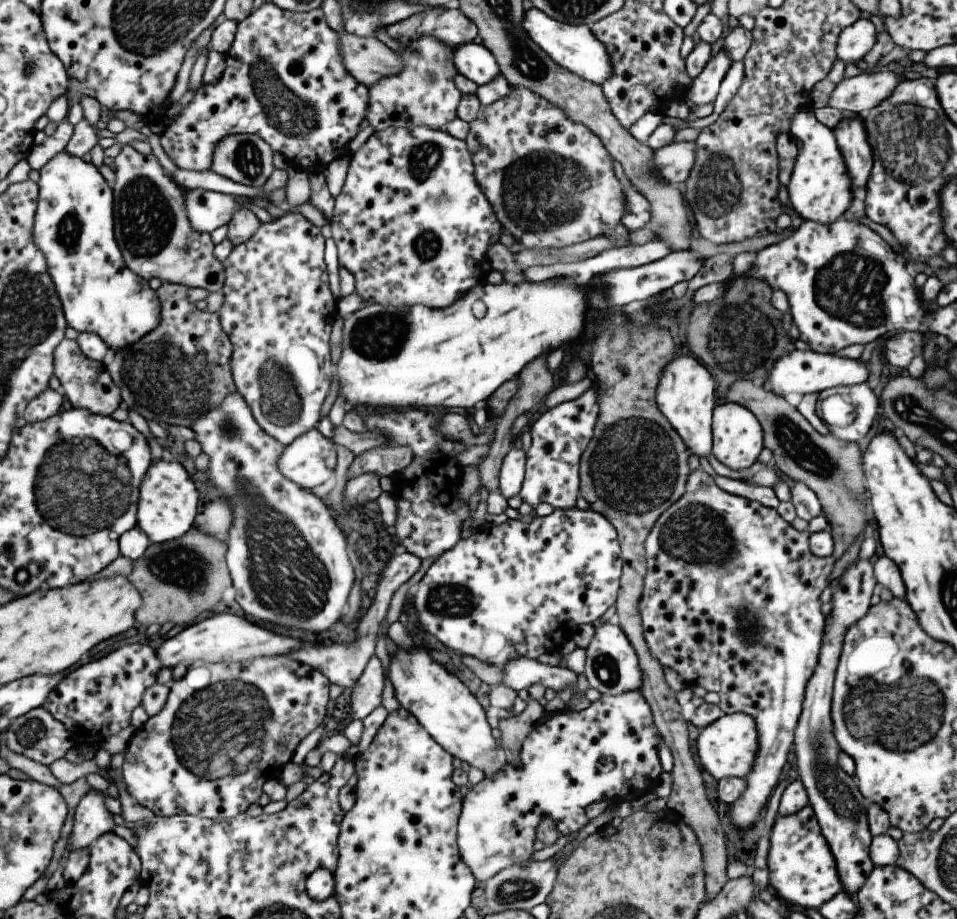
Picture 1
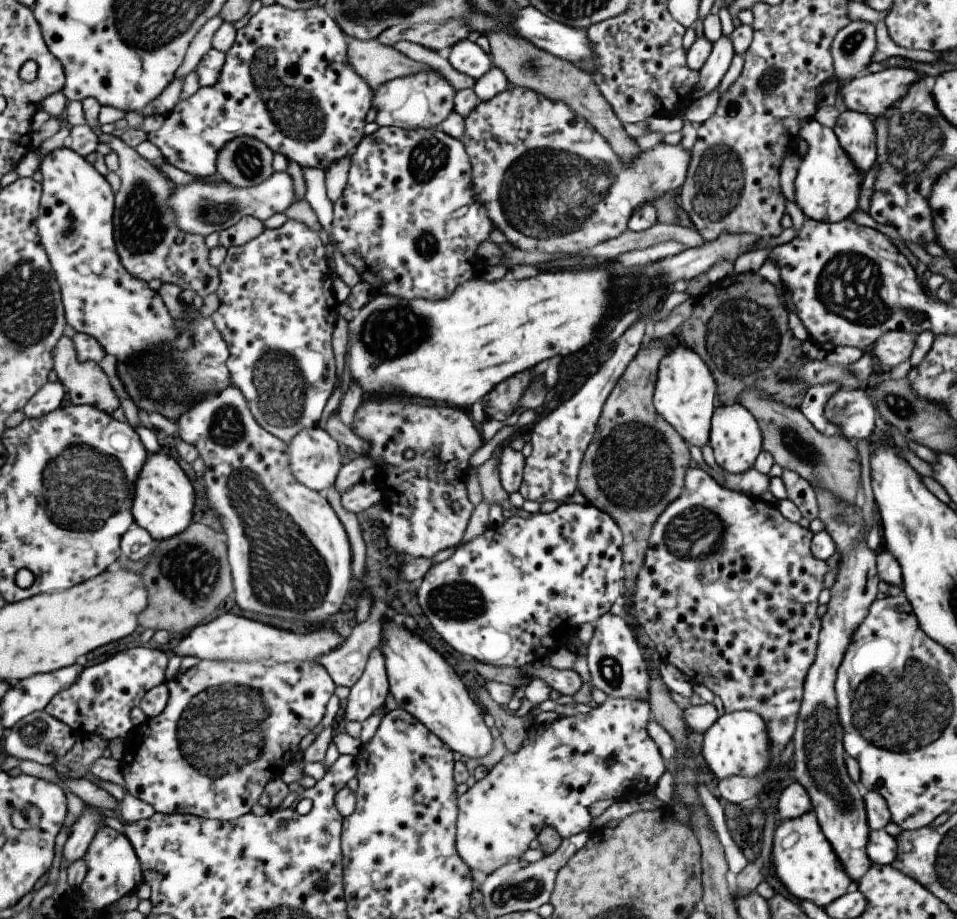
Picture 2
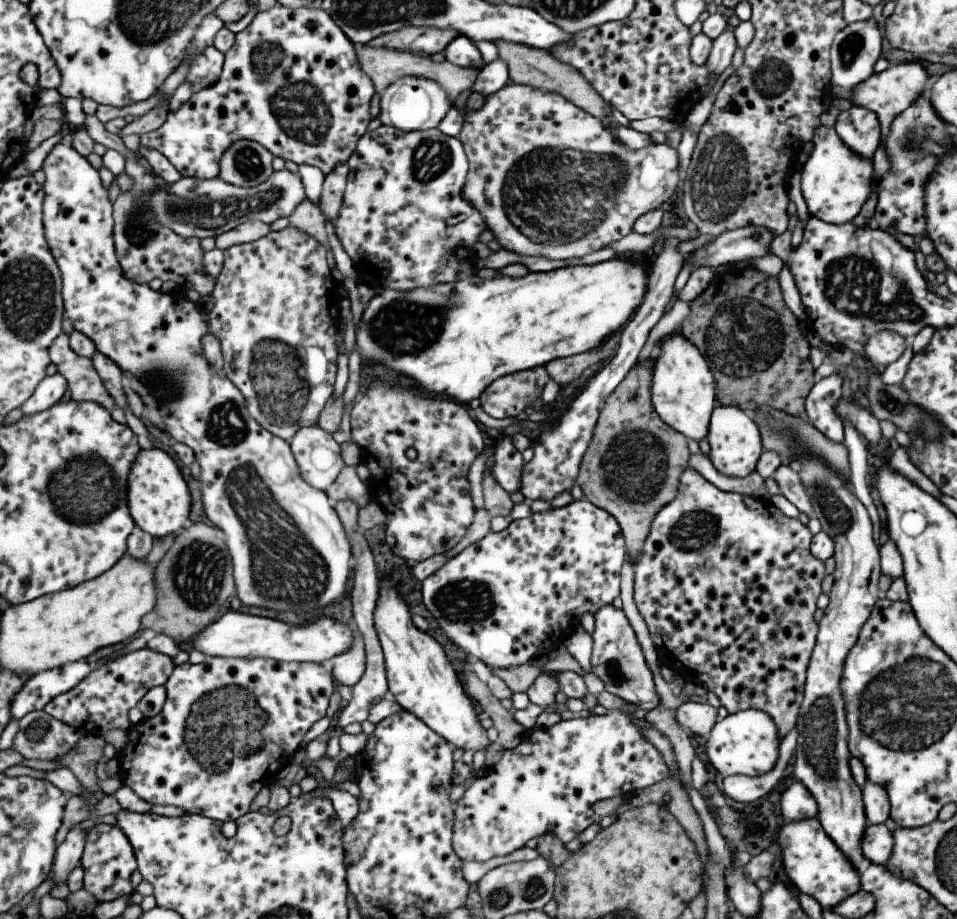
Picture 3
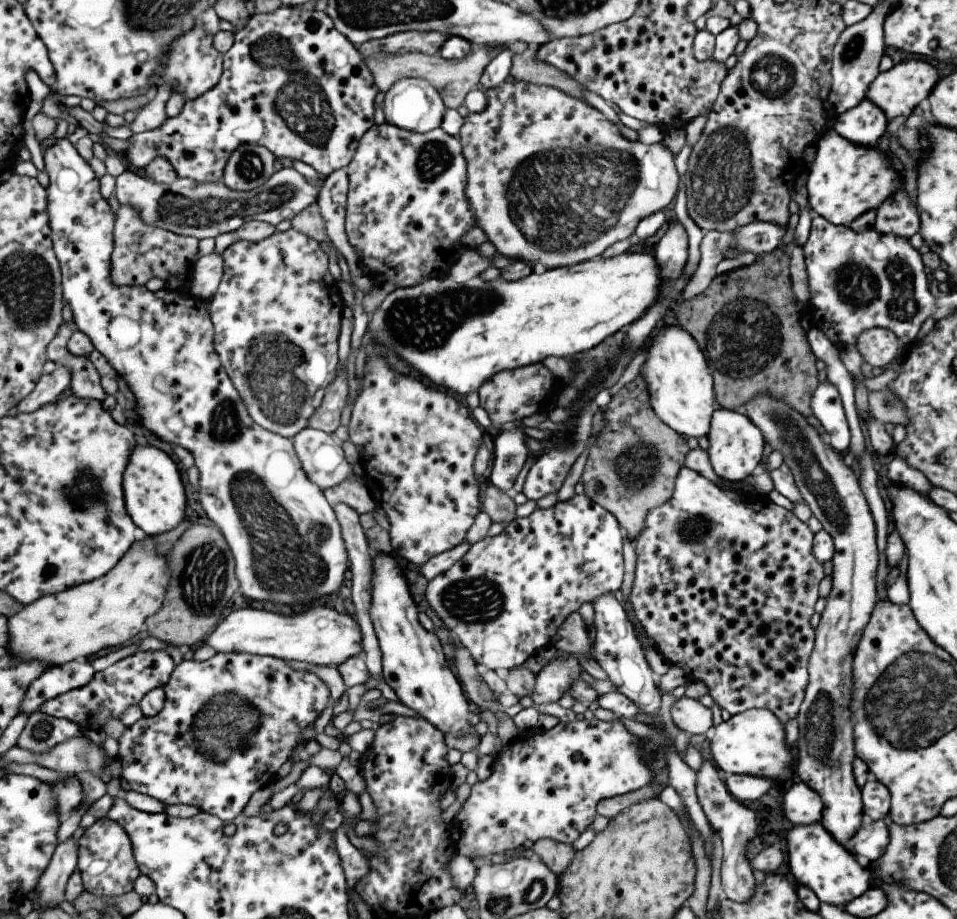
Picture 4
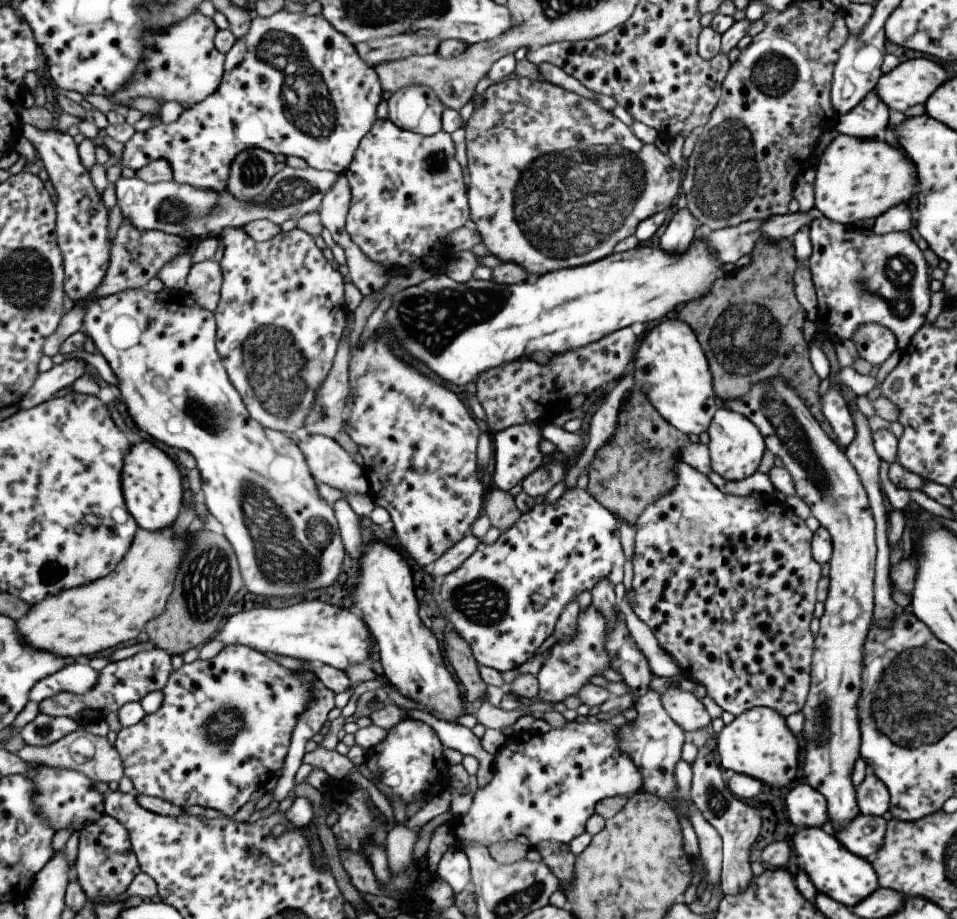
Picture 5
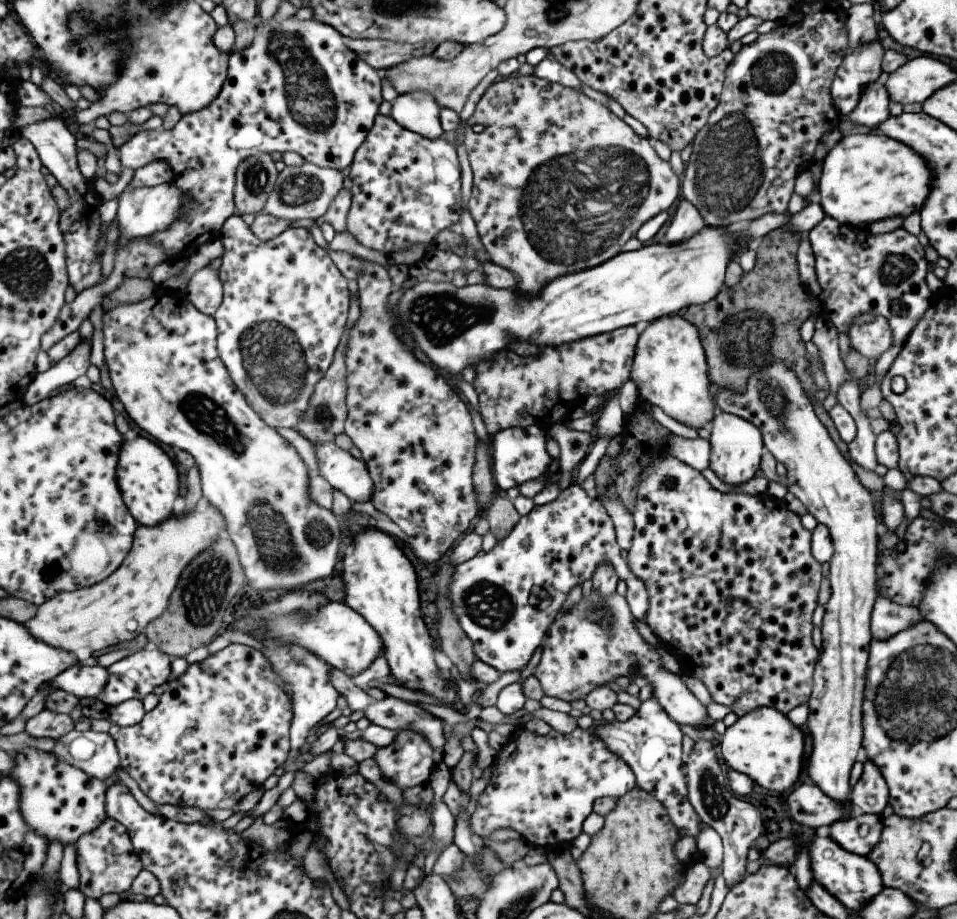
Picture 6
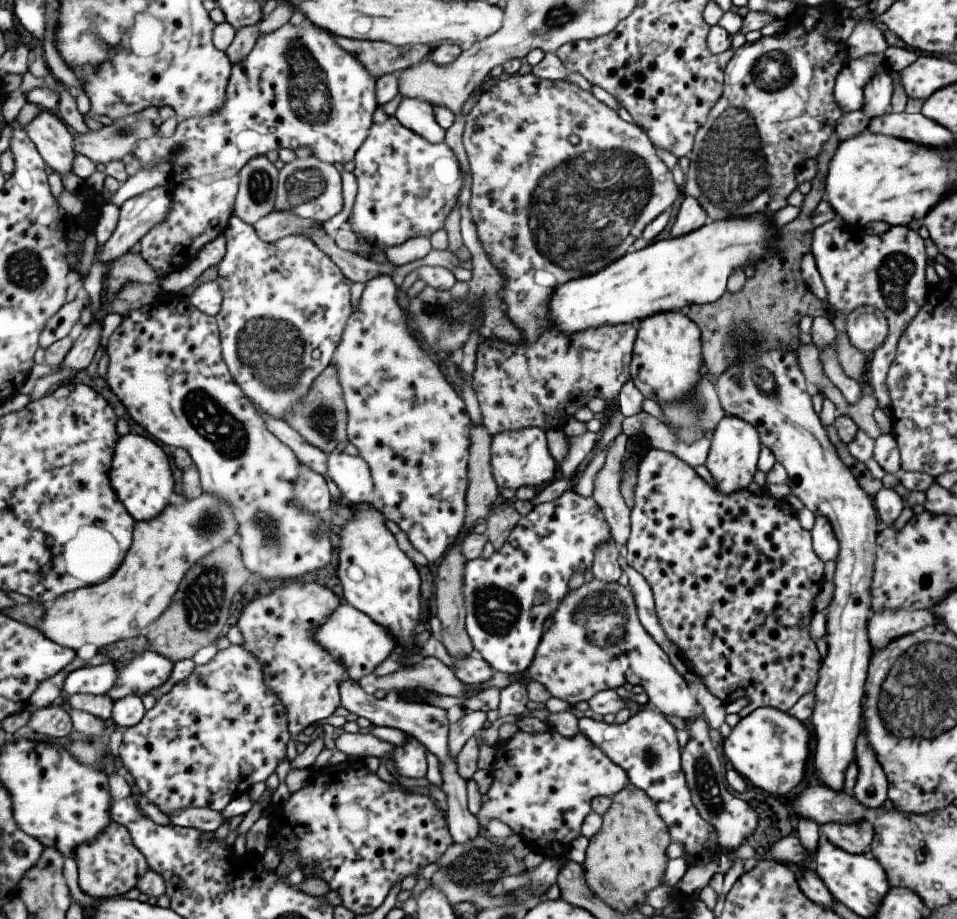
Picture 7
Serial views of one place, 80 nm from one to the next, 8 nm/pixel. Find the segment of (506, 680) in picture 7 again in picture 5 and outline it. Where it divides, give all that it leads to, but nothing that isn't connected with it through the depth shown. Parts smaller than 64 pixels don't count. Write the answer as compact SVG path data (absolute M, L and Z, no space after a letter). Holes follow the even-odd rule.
M591 604L578 609L575 634L570 639L559 639L547 649L547 657L535 675L538 682L537 701L561 702L567 696L576 696L589 682L600 681L603 670L610 668L610 656L605 650L606 618ZM678 684L671 689L665 689L658 697L664 711L683 732L701 730L711 720L700 699L692 692L678 689Z

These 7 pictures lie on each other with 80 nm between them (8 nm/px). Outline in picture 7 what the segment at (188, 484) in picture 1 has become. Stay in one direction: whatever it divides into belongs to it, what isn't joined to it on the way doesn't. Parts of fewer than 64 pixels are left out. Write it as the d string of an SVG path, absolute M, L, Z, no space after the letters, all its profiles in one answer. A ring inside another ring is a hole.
M127 433L115 441L108 472L109 482L115 496L134 521L151 520L166 507L173 492L171 474L167 456L152 438Z

